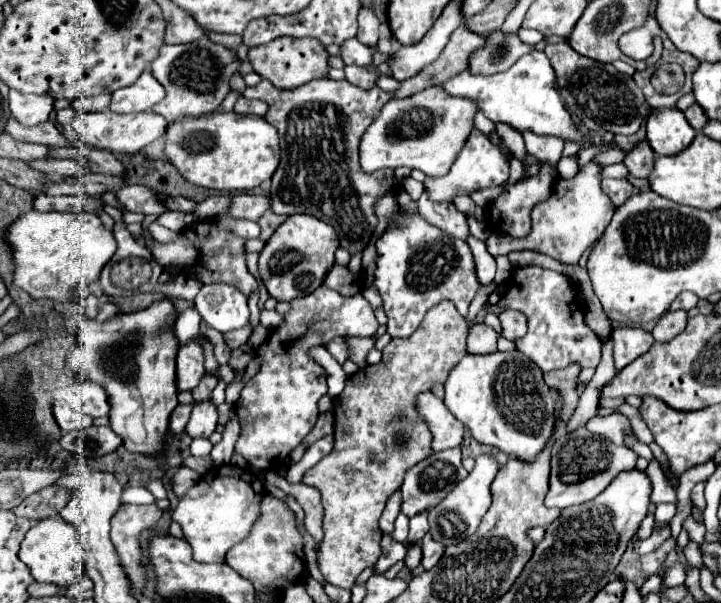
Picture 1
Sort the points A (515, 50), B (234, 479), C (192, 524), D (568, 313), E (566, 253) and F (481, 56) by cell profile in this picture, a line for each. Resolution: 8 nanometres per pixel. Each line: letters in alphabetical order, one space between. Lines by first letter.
A F
B C
D
E

